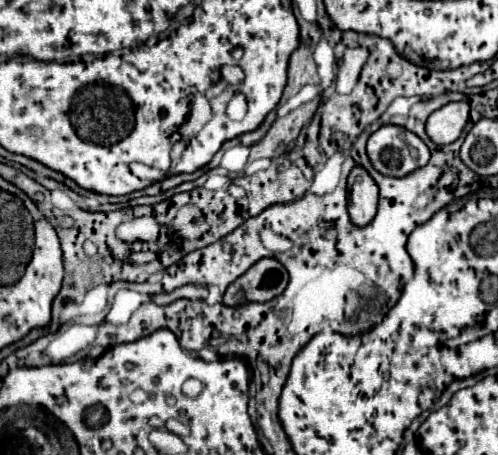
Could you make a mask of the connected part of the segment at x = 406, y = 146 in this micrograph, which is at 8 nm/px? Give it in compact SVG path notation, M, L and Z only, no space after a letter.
M386 124L378 128L366 146L374 168L384 176L406 176L430 160L428 146L410 130Z

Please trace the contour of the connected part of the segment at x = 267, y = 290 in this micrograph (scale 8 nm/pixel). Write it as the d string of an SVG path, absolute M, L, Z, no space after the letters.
M264 258L252 264L244 276L238 276L224 292L224 304L266 302L282 294L288 284L288 270L276 258Z

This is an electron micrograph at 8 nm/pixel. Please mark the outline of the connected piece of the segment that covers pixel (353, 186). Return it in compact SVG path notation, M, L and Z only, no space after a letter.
M356 166L348 176L348 212L356 226L366 226L378 206L378 188L366 168Z

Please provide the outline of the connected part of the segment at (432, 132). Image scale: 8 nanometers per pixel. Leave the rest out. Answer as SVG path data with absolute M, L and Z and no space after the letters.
M448 102L428 116L426 132L434 144L454 142L468 122L468 102Z

